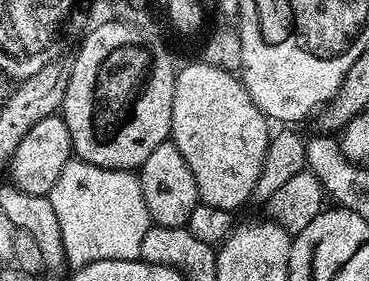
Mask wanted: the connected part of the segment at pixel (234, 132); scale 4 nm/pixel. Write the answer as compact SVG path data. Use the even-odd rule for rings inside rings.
M205 59L194 61L183 69L181 66L177 70L170 137L174 145L180 147L180 155L184 155L184 163L188 163L188 168L192 171L192 179L196 179L199 202L238 211L242 204L251 200L253 189L258 187L272 130L269 129L271 126L266 114L259 111L248 95L246 86L232 74L234 73L229 68L211 64Z

